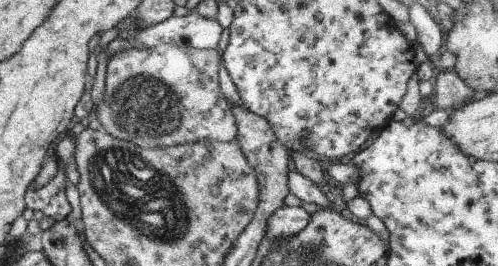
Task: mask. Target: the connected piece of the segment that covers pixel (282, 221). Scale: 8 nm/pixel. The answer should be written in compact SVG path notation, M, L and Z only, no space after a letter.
M283 205L268 218L266 235L276 238L293 236L302 231L310 221L310 215L302 207L286 207Z

